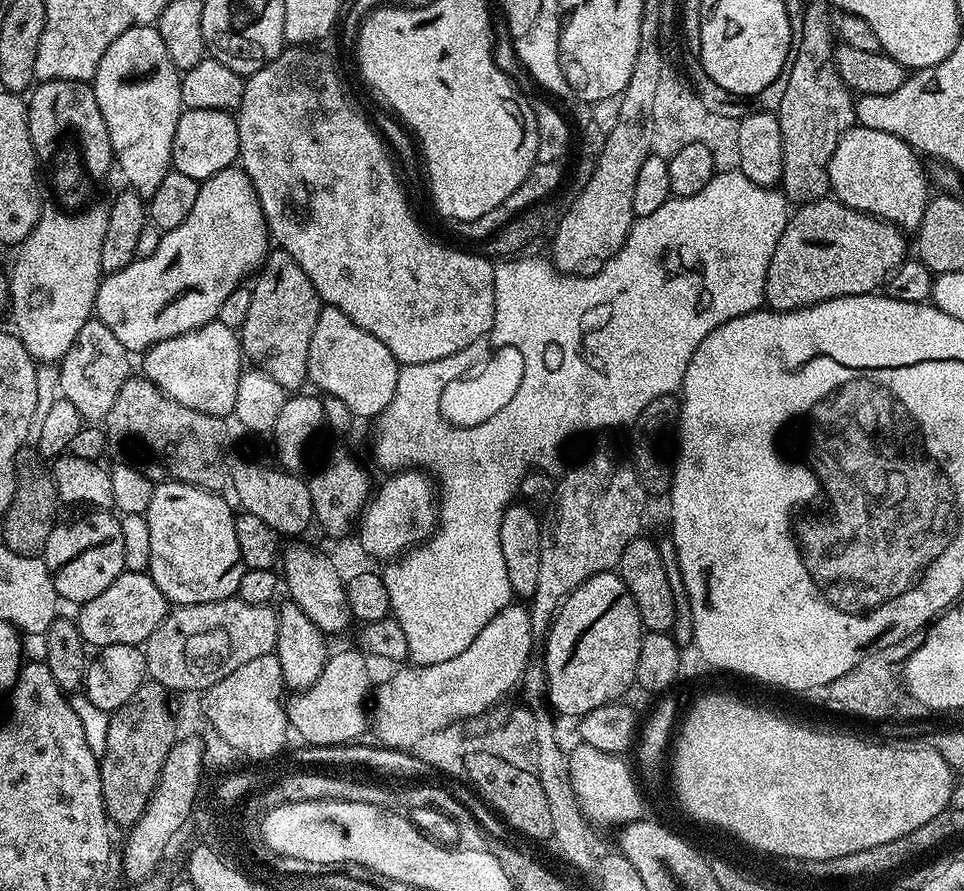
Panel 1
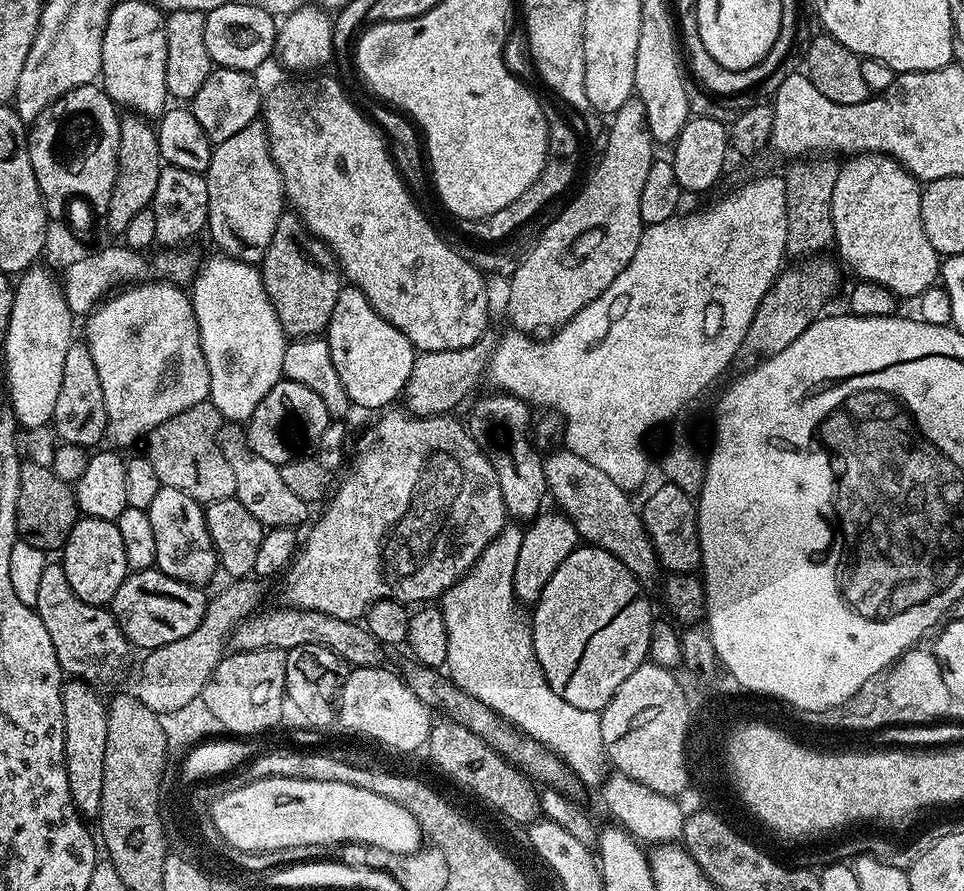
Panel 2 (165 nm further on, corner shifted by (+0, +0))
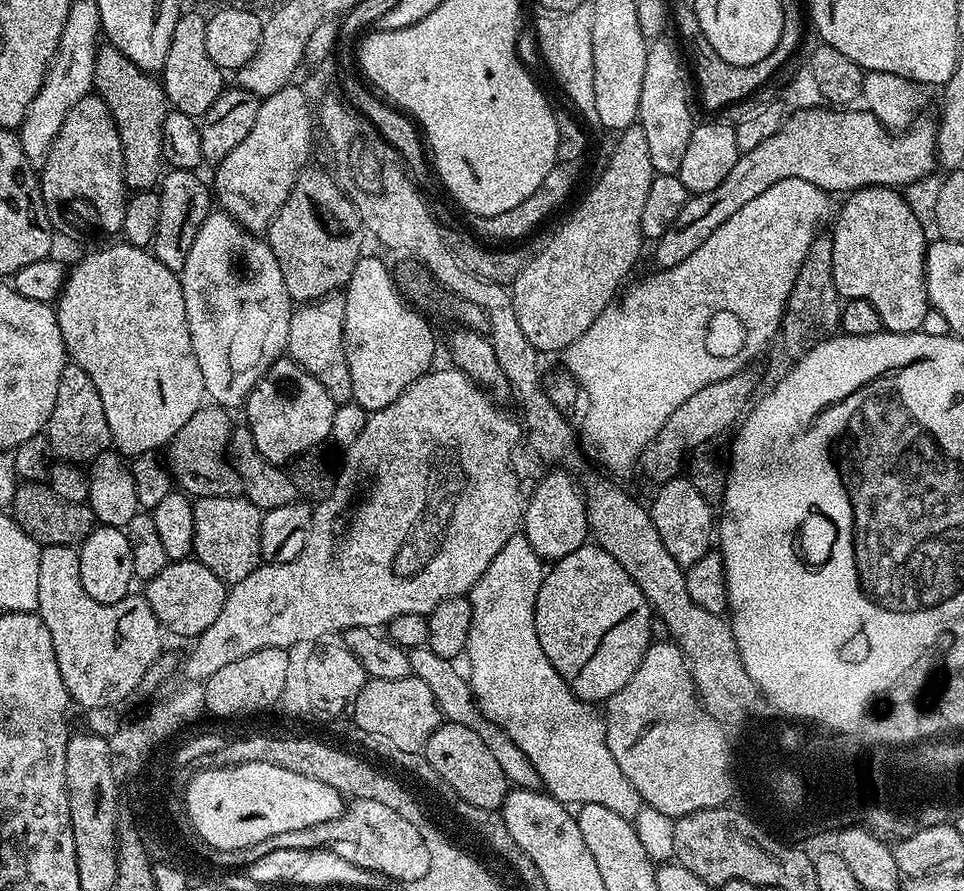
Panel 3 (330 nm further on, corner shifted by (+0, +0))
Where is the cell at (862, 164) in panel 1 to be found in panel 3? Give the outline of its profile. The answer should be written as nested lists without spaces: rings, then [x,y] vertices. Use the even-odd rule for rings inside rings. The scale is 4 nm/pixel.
[[[859,188],[847,197],[844,205],[839,205],[835,213],[836,229],[830,232],[833,246],[833,276],[837,294],[844,300],[865,300],[874,306],[880,319],[880,327],[885,332],[919,332],[922,318],[926,318],[930,307],[928,287],[924,285],[924,253],[926,239],[924,228],[916,217],[916,212],[900,197],[894,188]]]

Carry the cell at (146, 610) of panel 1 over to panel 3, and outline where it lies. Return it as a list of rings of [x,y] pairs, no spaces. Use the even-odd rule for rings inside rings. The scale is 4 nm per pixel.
[[[195,558],[174,560],[168,563],[153,580],[147,581],[146,590],[142,595],[147,600],[150,610],[158,618],[158,622],[165,629],[172,628],[176,636],[201,636],[222,614],[222,606],[228,597],[228,588],[223,580],[214,574],[206,565]]]

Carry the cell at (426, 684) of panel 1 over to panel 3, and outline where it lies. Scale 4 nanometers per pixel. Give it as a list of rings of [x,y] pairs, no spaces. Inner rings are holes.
[[[552,470],[540,480],[536,493],[527,501],[522,521],[522,534],[530,542],[541,560],[555,562],[574,554],[589,539],[588,506],[586,496],[576,485],[577,477],[567,470]]]

